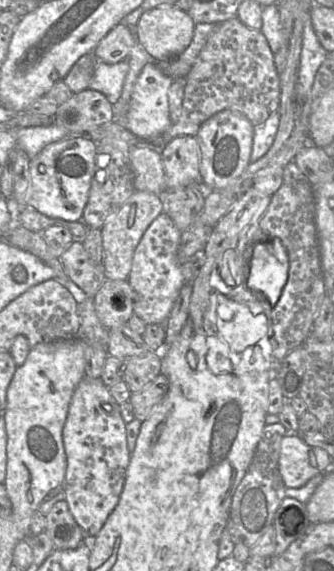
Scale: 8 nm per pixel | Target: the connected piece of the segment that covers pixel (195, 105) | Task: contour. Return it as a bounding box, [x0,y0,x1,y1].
[86,17,280,149]

